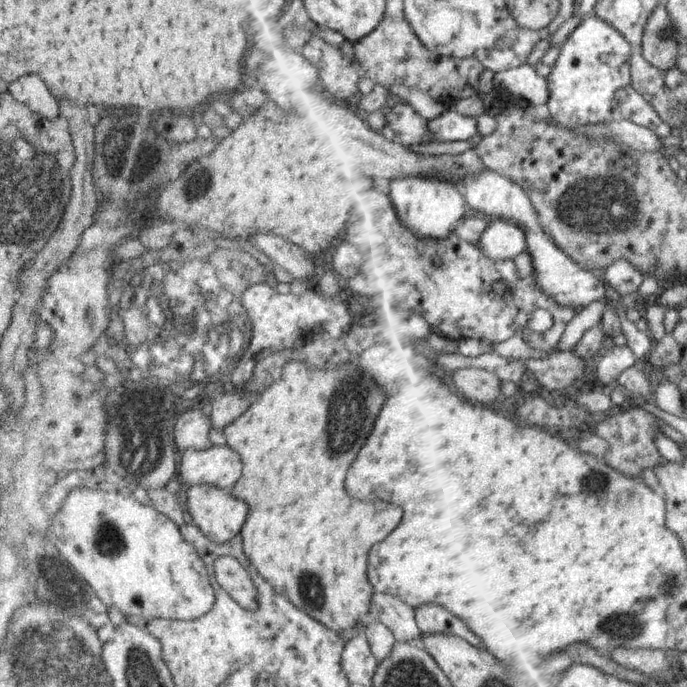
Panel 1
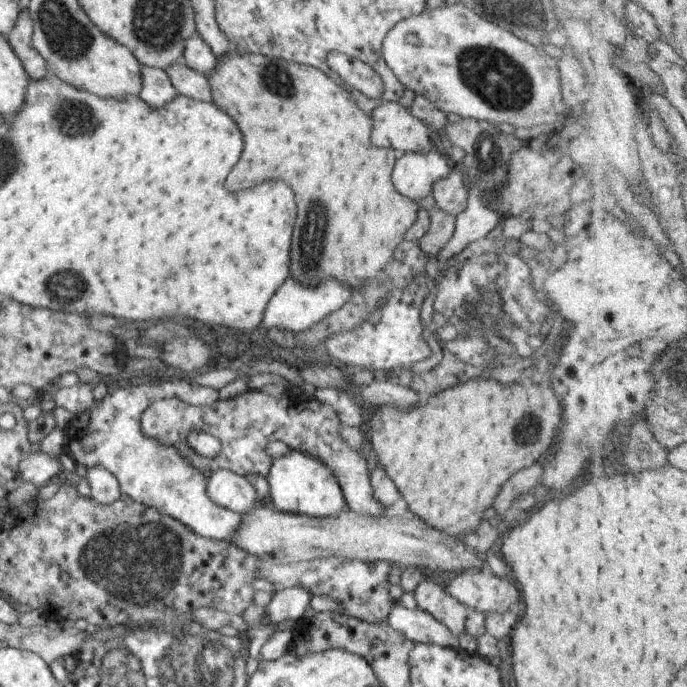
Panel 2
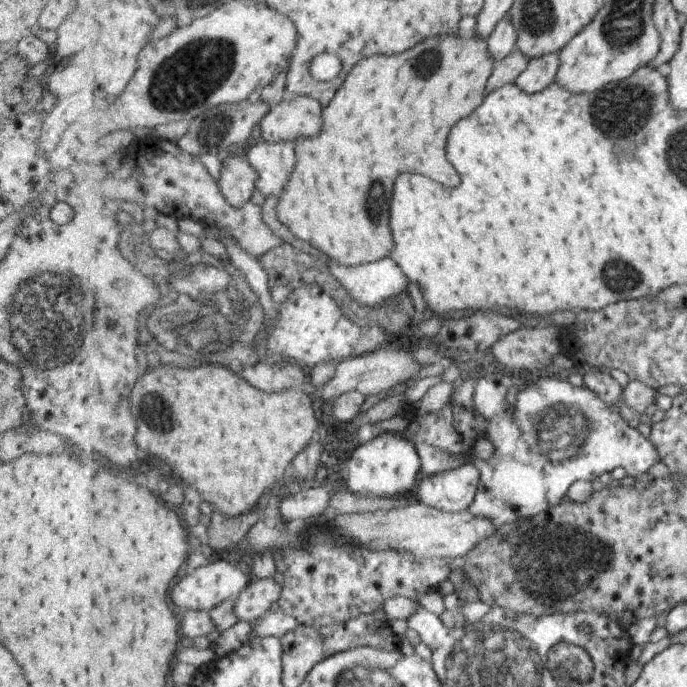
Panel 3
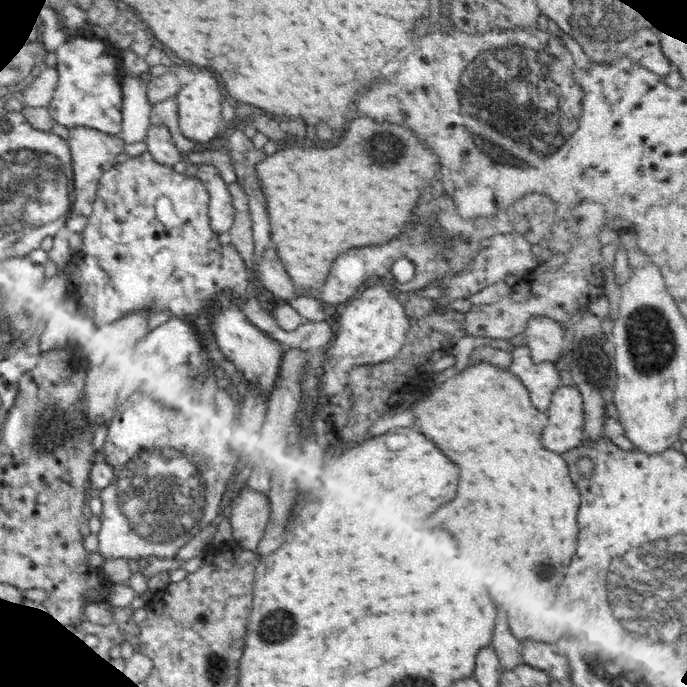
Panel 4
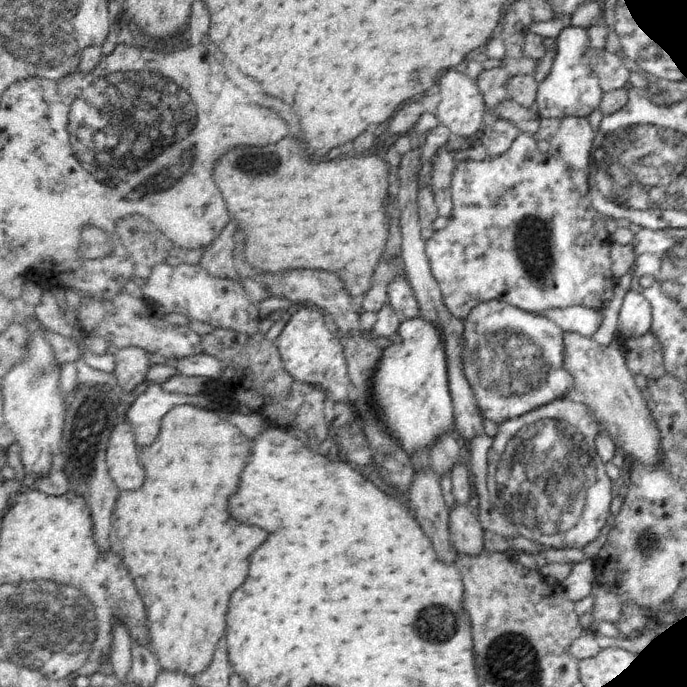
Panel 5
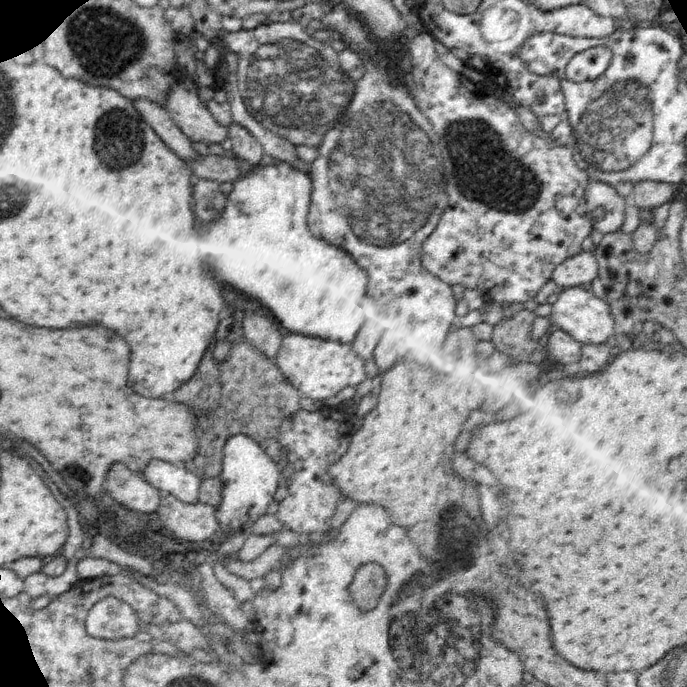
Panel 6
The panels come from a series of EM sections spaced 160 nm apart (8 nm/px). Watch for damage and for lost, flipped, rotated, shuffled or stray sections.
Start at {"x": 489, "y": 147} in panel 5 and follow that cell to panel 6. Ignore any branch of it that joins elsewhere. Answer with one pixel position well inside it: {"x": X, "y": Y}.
{"x": 580, "y": 268}

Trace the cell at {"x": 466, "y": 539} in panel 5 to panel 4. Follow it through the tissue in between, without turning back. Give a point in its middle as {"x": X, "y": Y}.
{"x": 248, "y": 517}

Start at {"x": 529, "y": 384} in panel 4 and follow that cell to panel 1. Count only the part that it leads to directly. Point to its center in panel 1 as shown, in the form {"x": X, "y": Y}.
{"x": 221, "y": 466}

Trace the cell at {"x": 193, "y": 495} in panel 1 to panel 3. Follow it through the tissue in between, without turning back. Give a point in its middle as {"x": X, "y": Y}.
{"x": 294, "y": 118}

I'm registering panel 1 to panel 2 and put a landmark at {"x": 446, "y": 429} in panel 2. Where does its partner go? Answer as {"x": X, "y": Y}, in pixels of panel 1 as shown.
{"x": 267, "y": 223}

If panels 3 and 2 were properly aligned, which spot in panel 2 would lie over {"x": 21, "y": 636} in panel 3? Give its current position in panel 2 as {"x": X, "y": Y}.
{"x": 665, "y": 636}

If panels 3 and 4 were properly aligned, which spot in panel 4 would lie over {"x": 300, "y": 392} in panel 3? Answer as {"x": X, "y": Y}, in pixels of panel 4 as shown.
{"x": 319, "y": 279}

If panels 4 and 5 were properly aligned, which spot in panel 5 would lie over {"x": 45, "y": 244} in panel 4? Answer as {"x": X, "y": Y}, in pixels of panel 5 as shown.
{"x": 624, "y": 216}

